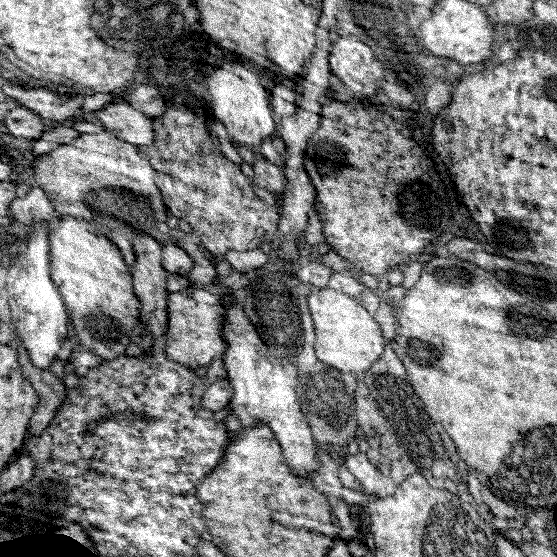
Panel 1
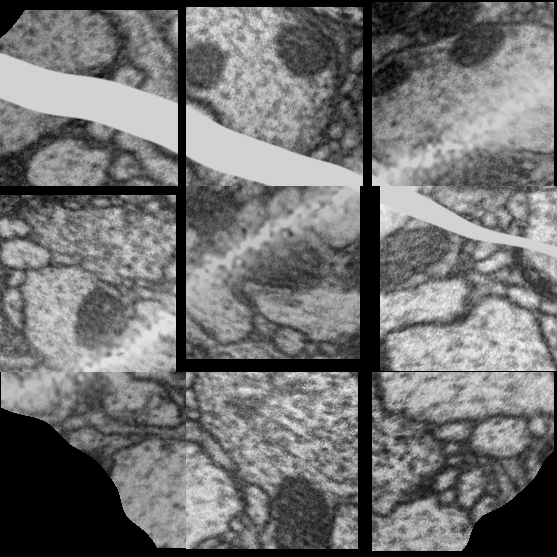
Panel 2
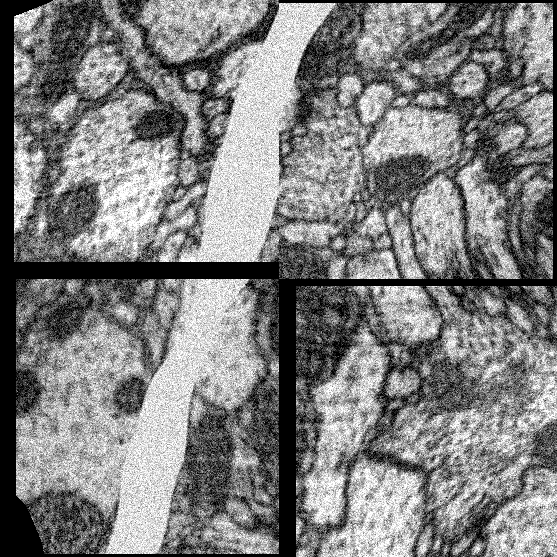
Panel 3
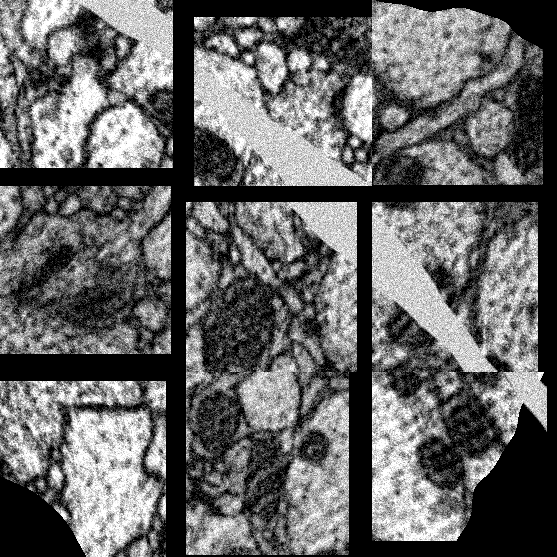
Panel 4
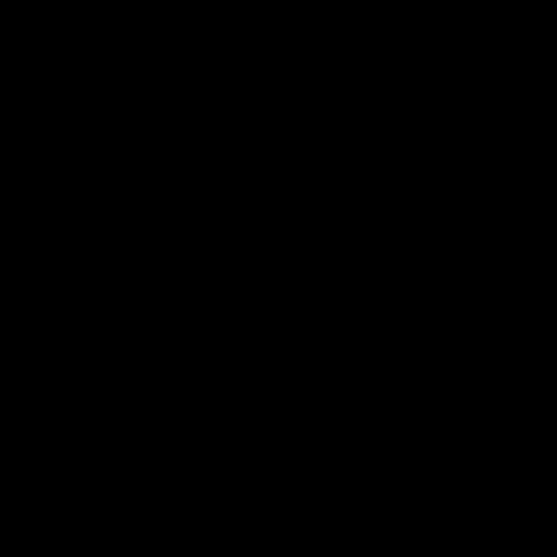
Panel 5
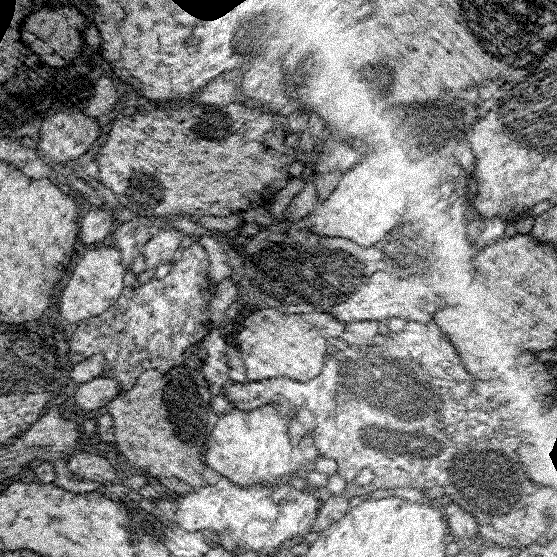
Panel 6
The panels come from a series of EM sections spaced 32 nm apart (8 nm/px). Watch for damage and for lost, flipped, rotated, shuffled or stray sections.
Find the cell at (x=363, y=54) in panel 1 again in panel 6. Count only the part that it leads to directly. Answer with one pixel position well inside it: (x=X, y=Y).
(x=65, y=135)

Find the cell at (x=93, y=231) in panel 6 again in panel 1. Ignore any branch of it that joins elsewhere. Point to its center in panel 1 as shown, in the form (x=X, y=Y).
(x=283, y=101)

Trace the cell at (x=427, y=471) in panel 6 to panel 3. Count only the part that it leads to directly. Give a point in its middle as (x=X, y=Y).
(x=490, y=439)

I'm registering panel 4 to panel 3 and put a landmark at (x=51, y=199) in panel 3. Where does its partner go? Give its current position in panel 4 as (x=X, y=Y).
(x=463, y=287)

